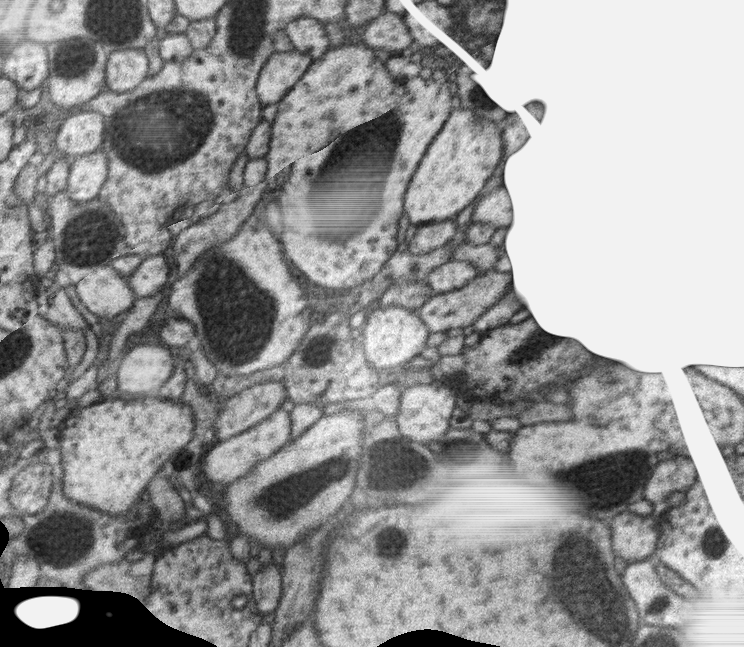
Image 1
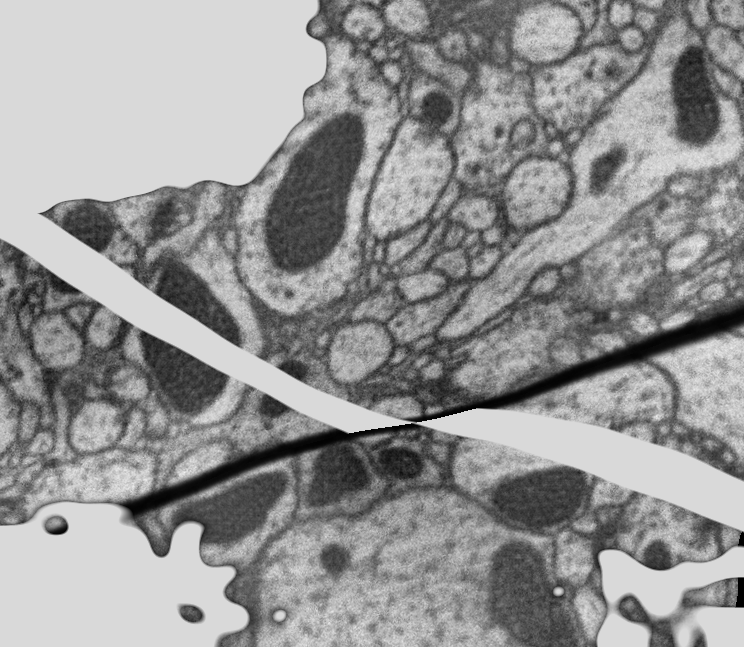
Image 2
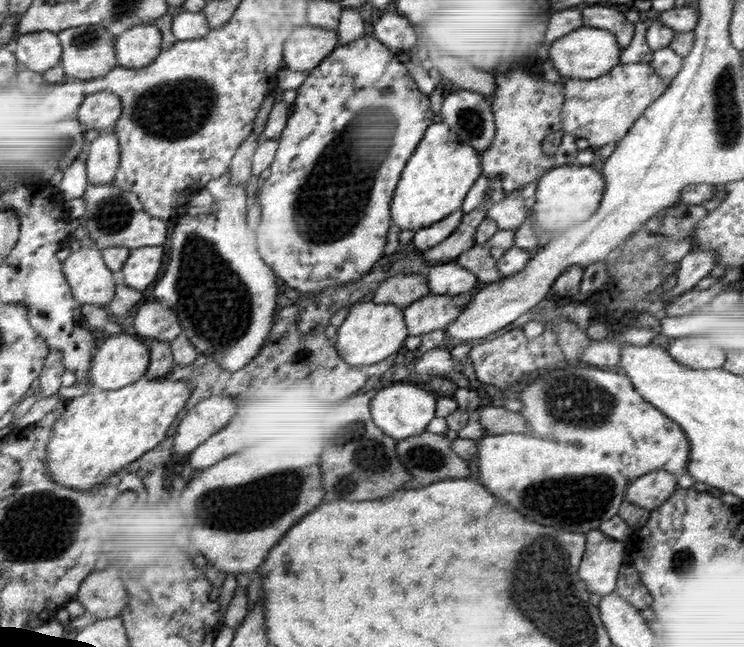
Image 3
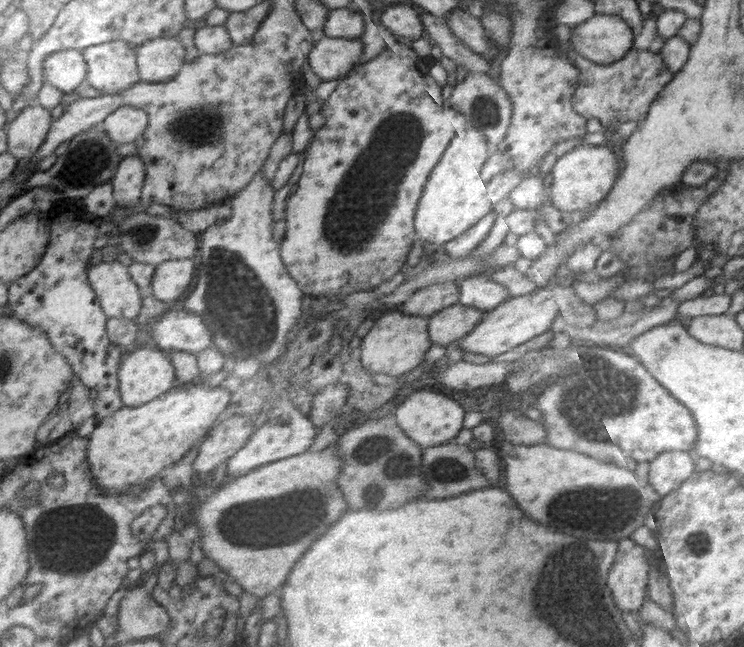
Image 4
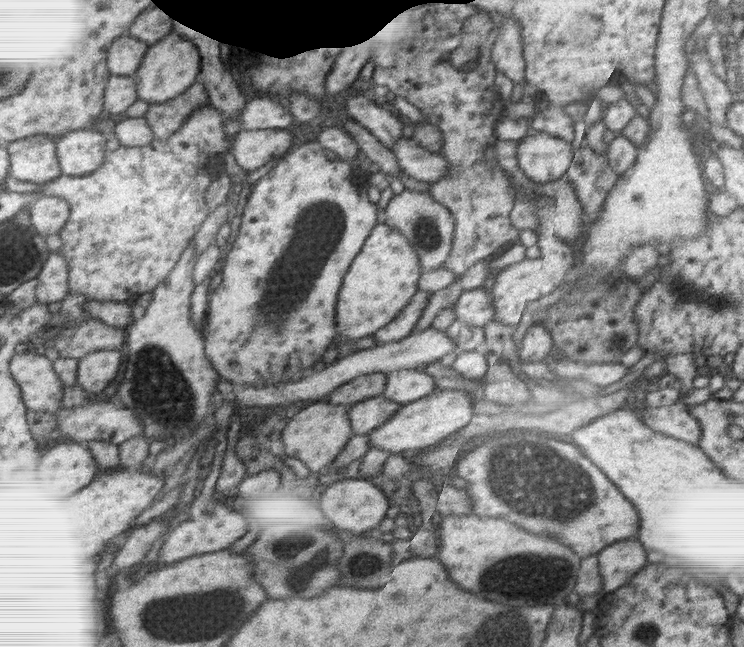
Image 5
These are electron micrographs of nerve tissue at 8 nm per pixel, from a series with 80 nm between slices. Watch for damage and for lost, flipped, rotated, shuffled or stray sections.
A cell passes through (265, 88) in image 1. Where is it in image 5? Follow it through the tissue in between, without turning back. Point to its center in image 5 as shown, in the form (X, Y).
(252, 149)

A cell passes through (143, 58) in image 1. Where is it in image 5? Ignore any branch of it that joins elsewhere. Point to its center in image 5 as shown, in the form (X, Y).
(83, 152)

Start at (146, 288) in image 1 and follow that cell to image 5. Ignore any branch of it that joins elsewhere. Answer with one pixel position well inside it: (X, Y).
(96, 371)

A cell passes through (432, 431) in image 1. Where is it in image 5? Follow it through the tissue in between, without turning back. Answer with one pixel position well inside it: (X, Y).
(356, 506)

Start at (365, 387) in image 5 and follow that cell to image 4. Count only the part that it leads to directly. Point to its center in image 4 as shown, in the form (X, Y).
(428, 302)

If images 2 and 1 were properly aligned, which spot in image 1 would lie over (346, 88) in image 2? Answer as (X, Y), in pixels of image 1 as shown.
(362, 98)

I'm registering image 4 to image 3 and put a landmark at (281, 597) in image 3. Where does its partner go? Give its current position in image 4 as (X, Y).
(313, 611)

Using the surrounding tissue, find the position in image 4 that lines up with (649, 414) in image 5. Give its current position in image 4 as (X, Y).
(699, 321)

